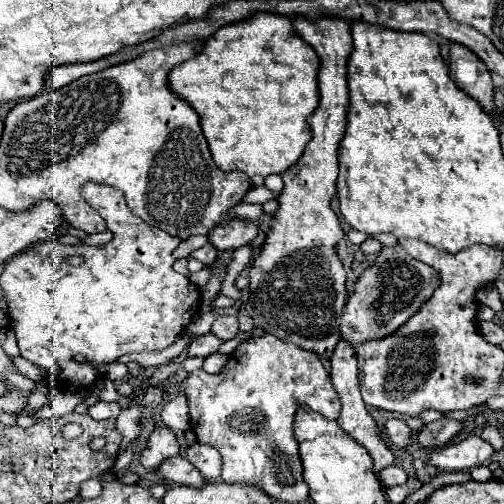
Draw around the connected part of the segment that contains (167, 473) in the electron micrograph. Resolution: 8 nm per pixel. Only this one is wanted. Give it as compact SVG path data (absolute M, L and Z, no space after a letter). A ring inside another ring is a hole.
M182 456L170 458L168 462L164 462L160 466L160 472L166 480L176 482L180 486L188 486L188 488L202 488L206 484L206 478Z

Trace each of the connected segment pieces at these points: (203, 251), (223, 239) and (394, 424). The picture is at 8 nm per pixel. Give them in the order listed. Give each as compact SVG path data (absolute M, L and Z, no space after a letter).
M206 244L206 246L198 248L198 250L194 250L194 252L192 252L192 258L200 260L202 264L214 264L216 258L218 258L218 254L216 254L216 250L212 250L212 246Z
M236 218L236 222L228 222L228 226L216 226L216 230L210 230L208 242L218 252L228 252L250 244L256 236L258 236L258 226L254 222Z
M388 420L386 434L388 434L388 442L396 448L406 448L412 444L412 430L404 420Z

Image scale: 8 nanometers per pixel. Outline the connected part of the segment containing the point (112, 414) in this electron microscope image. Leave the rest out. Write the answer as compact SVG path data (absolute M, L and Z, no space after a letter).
M98 402L92 408L88 408L88 414L94 420L106 420L106 418L116 418L120 414L120 404L118 402Z

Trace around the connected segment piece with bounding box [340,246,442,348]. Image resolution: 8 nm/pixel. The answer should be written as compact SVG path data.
M400 246L382 248L374 264L356 282L356 290L344 308L344 316L340 320L342 340L356 348L364 342L382 340L394 334L410 316L422 308L440 282L440 274L432 266L414 260Z

